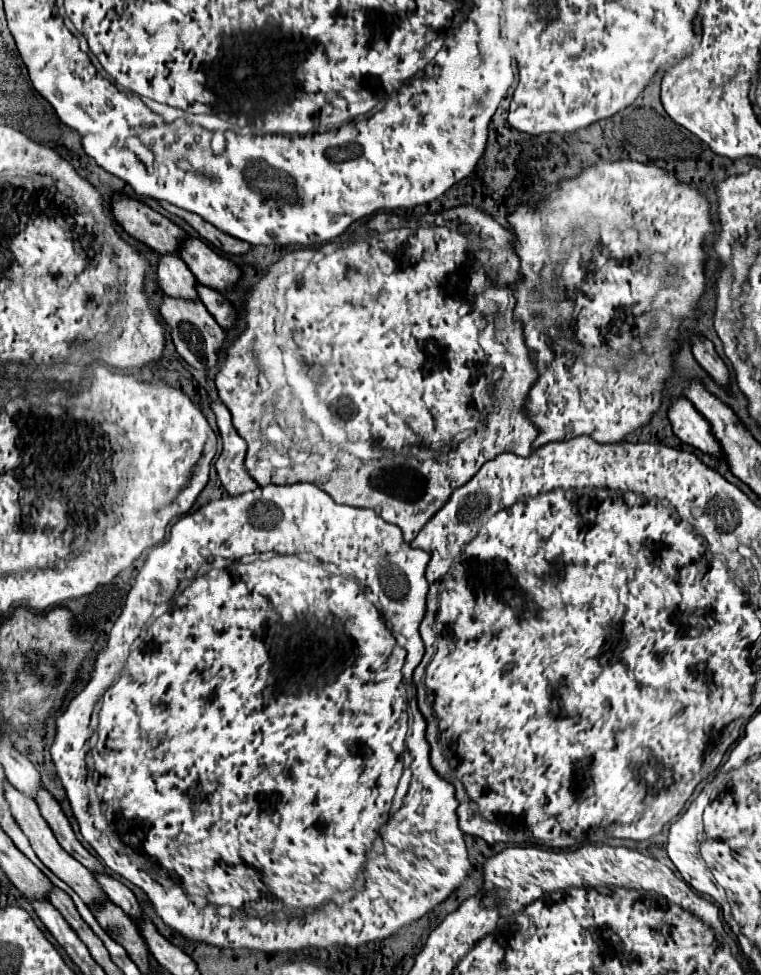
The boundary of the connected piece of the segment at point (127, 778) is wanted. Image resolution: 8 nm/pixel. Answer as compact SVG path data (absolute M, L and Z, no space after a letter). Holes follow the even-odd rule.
M268 484L268 486L258 486L258 488L256 488L256 490L254 490L254 492L246 492L246 494L242 494L242 496L234 496L234 498L232 498L232 496L228 496L228 498L220 498L220 500L212 500L212 502L208 502L208 504L204 504L204 506L200 506L200 508L198 508L198 510L196 510L196 512L192 512L192 514L186 514L186 516L182 516L182 518L180 518L180 520L178 520L178 522L176 522L176 524L174 524L174 526L172 526L172 530L170 530L170 538L168 538L168 540L166 540L166 542L164 542L164 544L160 544L160 546L154 546L154 548L150 548L150 552L148 552L148 558L146 558L146 562L144 562L144 564L142 564L142 568L140 568L140 570L138 570L138 576L136 576L136 578L134 578L134 582L132 582L132 588L130 588L130 592L128 592L128 596L126 596L126 602L124 602L124 608L122 608L122 614L120 614L120 616L118 616L118 620L116 620L116 622L114 622L114 626L112 626L112 630L110 630L110 634L108 634L108 642L106 642L106 648L102 648L102 650L100 650L100 652L98 652L98 658L96 658L96 660L94 660L94 666L92 666L92 672L90 672L90 680L88 680L88 682L86 682L86 686L84 686L84 688L82 688L82 690L80 690L80 692L78 692L78 694L76 694L76 696L74 696L74 698L70 698L70 702L68 702L68 704L66 704L66 708L64 708L64 710L62 710L62 712L60 712L60 714L58 714L58 716L56 716L56 733L55 733L55 736L54 736L54 742L52 742L52 746L51 746L51 748L50 748L50 754L51 754L51 756L52 756L52 759L53 759L53 760L52 760L52 762L54 762L54 766L56 766L56 774L58 774L58 778L60 778L60 780L62 780L62 786L64 786L64 790L66 790L66 794L68 794L68 800L70 800L70 806L72 806L72 814L74 814L74 818L76 818L76 820L78 820L78 826L80 826L80 832L82 832L82 836L84 836L84 840L86 840L86 842L88 842L88 844L92 844L92 848L94 848L94 852L96 852L96 854L98 854L98 858L100 858L100 860L102 860L102 862L104 862L104 866L106 866L106 868L108 868L108 870L110 870L110 872L112 872L112 874L118 874L118 876L122 876L122 878L126 878L126 880L130 880L130 882L132 882L132 884L136 884L136 886L138 886L138 888L142 888L142 890L144 890L144 892L146 892L146 896L148 896L148 900L150 900L150 904L152 904L152 906L154 906L154 910L156 910L156 914L158 914L158 916L160 916L160 918L162 918L162 920L164 920L164 924L166 924L166 926L170 926L170 928L172 928L172 930L176 930L176 932L178 932L178 934L180 934L180 936L184 936L184 938L186 938L186 940L192 940L192 942L206 942L206 944L212 944L212 946L218 946L218 948L232 948L232 950L236 950L236 948L250 948L250 950L260 950L260 952L288 952L288 950L304 950L304 948L330 948L330 946L334 946L334 944L338 944L338 946L350 946L350 948L358 948L358 946L364 946L364 944L368 944L368 942L376 942L376 940L386 940L386 938L390 938L390 936L394 936L394 934L396 934L396 932L398 932L398 930L402 930L402 928L406 928L406 926L410 926L410 924L412 924L412 922L416 922L416 920L420 920L420 918L422 918L422 916L424 916L424 914L428 914L428 912L430 912L430 910L434 910L434 908L436 908L436 906L438 906L438 904L440 904L440 902L444 902L444 900L446 900L446 898L448 898L448 896L450 896L450 894L452 894L452 892L454 892L454 890L456 890L456 888L458 888L458 886L460 886L460 884L462 884L462 880L464 880L464 878L466 878L466 876L468 876L468 872L470 872L470 860L468 860L468 848L466 848L466 842L464 842L464 834L462 834L462 830L460 830L460 826L458 826L458 814L456 814L456 810L458 810L458 800L456 800L456 796L454 796L454 786L452 786L452 784L450 784L450 782L446 782L446 780L444 780L444 778L442 778L442 776L440 776L440 774L438 774L438 772L436 772L436 770L434 770L434 768L432 768L432 766L430 766L430 746L428 746L428 742L426 742L426 720L424 720L424 716L422 716L422 714L414 714L414 706L418 706L418 704L416 704L416 698L410 698L410 682L408 682L408 684L406 684L406 688L408 688L408 714L410 714L410 728L408 728L408 714L406 714L406 688L404 688L404 682L402 682L402 672L400 672L400 668L402 668L402 664L404 664L404 656L406 656L406 650L424 650L424 644L422 644L422 638L420 638L420 634L418 634L418 626L420 626L420 622L422 622L422 620L424 620L424 614L426 614L426 592L428 592L428 582L426 582L426 578L424 578L424 570L426 570L426 564L428 564L428 560L430 560L430 556L428 556L428 554L426 554L426 552L424 552L424 550L420 550L420 548L412 548L412 546L410 546L410 544L406 544L406 542L404 542L404 538L402 538L402 530L400 530L400 528L398 528L398 526L394 526L394 524L388 524L388 522L384 522L384 520L382 520L382 518L378 518L378 516L376 516L376 514L374 514L374 512L372 512L372 510L366 510L366 508L354 508L354 506L344 506L344 504L336 504L336 502L334 502L334 500L332 500L332 498L330 498L330 496L328 496L328 494L326 494L326 492L324 492L324 490L320 490L320 488L318 488L318 486L314 486L314 484L292 484L292 486L276 486L276 484ZM216 558L226 558L226 560L228 560L228 566L226 566L226 568L206 568L206 566L208 566L208 564L212 564L212 562L214 562L214 560L216 560ZM180 578L192 578L192 582L190 582L190 584L188 584L188 588L186 588L186 589L185 589L185 590L182 590L182 592L180 592L180 594L176 594L176 588L178 588L178 580L180 580ZM379 600L380 600L380 610L382 610L382 614L384 614L384 618L386 618L386 622L390 622L390 624L392 624L392 630L394 630L394 634L396 634L396 636L398 636L398 640L400 640L400 644L402 644L402 646L404 646L404 648L406 648L406 650L404 650L404 648L402 648L402 646L398 646L398 642L396 642L396 638L394 638L394 636L392 636L392 632L390 632L390 630L388 630L388 628L386 628L386 624L384 624L384 618L382 618L382 614L380 614L380 610L376 610L376 606L377 606L377 605L378 605L378 603L379 603ZM158 616L160 616L160 618L156 618L156 620L152 620L152 622L150 622L150 628L148 628L148 632L146 632L146 638L144 638L144 643L141 643L141 646L140 646L140 647L139 647L139 643L137 643L137 644L135 644L135 643L132 643L132 642L134 642L134 640L136 640L136 638L138 638L138 634L140 634L140 630L142 630L142 628L144 628L144 626L146 626L146 622L149 622L149 621L150 621L150 620L151 620L151 619L152 619L152 618L155 618L155 617L158 617ZM348 668L350 668L350 676L348 676L348 678L342 678L342 674L344 674L344 672L346 672L346 670L348 670ZM99 702L100 702L100 704L102 704L102 708L100 708L100 712L98 712L98 730L96 730L96 732L98 732L98 742L96 742L96 746L94 746L94 748L92 748L92 752L90 752L90 754L92 754L92 760L94 760L94 772L92 772L92 780L94 780L94 784L96 784L96 796L98 796L98 798L100 798L100 800L102 800L102 805L101 805L101 806L102 806L102 807L101 807L101 810L102 810L102 813L103 813L103 817L92 817L92 818L93 818L93 820L94 820L94 821L93 821L93 824L94 824L94 826L95 826L95 828L94 828L94 826L92 826L92 820L90 820L90 818L88 818L88 788L86 788L86 776L88 776L88 764L86 764L86 754L88 754L88 744L86 744L86 742L88 742L88 740L89 740L89 738L90 738L90 737L91 737L91 736L92 736L92 735L93 735L93 733L94 733L94 732L93 732L93 730L92 730L92 728L91 728L91 727L90 727L90 720L91 720L91 716L92 716L92 713L93 713L93 712L94 712L94 710L95 710L95 706L97 706L97 705L98 705L98 703L99 703ZM406 746L408 746L408 748L410 748L410 754L412 754L412 756L414 756L414 762L412 762L412 766L410 766L410 768L412 768L412 780L411 780L411 782L410 782L410 790L408 790L408 794L406 794L406 798L404 798L404 804L402 804L402 808L400 808L400 810L398 810L398 812L394 812L394 813L392 813L392 798L394 798L394 794L396 794L396 786L398 786L398 782L400 782L400 778L402 778L402 772L404 772L404 760L402 760L402 754L404 754L404 752L406 752ZM120 840L122 840L122 842L124 842L124 844L126 844L126 848L128 848L128 850L126 850L126 854L128 854L128 856L130 856L130 858L134 858L134 862L138 862L138 858L140 858L140 854L144 854L144 856L148 856L148 858L150 858L150 862L154 862L154 864L156 864L156 866L158 866L158 868L160 868L160 870L156 870L156 872L160 872L160 874L164 874L164 876L168 876L168 878L172 878L172 880L176 880L176 882L178 882L178 884L170 884L170 886L162 886L162 884L158 884L158 882L156 882L156 880L152 880L152 876L150 876L150 874L148 874L148 872L146 872L146 870L140 870L140 868L138 868L138 866L136 866L136 864L132 864L132 862L130 862L130 858L128 858L128 856L126 856L126 854L118 854L118 852L116 852L116 850L117 850L117 851L118 851L118 848L121 848L121 846L122 846L122 844L118 844L118 843L120 843ZM200 890L206 890L206 902L208 902L208 904L206 904L206 906L204 906L204 908L200 908L200 906L196 906L196 904L194 904L194 902L190 902L190 898L188 898L188 894L196 894L196 896L198 896L198 894L200 894ZM220 906L230 906L230 908L234 908L234 912L232 912L232 914L230 914L230 916L222 916L222 914L220 914L220 910L218 910L218 908L220 908ZM240 908L254 908L254 910L256 910L256 912L254 912L254 914L252 914L252 916L248 916L248 918L246 918L246 912L244 912L244 910L240 910ZM280 910L302 910L302 911L303 911L303 912L302 912L302 913L301 913L301 916L300 916L300 912L298 912L298 914L296 914L296 912L294 912L294 914L288 914L288 912L280 912Z

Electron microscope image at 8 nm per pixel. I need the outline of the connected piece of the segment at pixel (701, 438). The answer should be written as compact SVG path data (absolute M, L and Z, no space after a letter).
M676 398L668 410L668 418L672 424L674 434L684 442L690 444L706 454L714 454L722 458L722 450L718 440L710 432L710 424L702 418L702 414L688 402L686 398Z

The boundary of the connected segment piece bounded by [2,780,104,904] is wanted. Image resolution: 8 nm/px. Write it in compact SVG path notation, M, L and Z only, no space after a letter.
M8 780L4 782L2 790L6 792L6 802L10 802L10 812L14 814L14 820L18 822L18 826L22 826L22 832L26 834L26 838L30 838L30 846L32 846L32 850L36 852L36 856L42 860L42 864L44 864L46 868L50 868L62 882L66 882L66 884L84 900L84 904L92 904L92 902L98 902L100 898L104 898L102 888L100 888L100 886L96 884L96 880L92 878L92 872L90 872L88 868L80 866L80 862L76 862L68 852L64 852L64 850L60 848L60 844L56 842L56 838L54 838L50 826L42 820L36 802L34 802L30 796L22 794L20 790L16 790L14 786L10 786Z

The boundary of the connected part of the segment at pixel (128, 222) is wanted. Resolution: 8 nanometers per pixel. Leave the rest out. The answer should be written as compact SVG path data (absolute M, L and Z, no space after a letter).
M124 194L112 196L112 216L132 238L160 254L176 252L184 238L184 230L174 222L152 210L142 200L126 198Z

